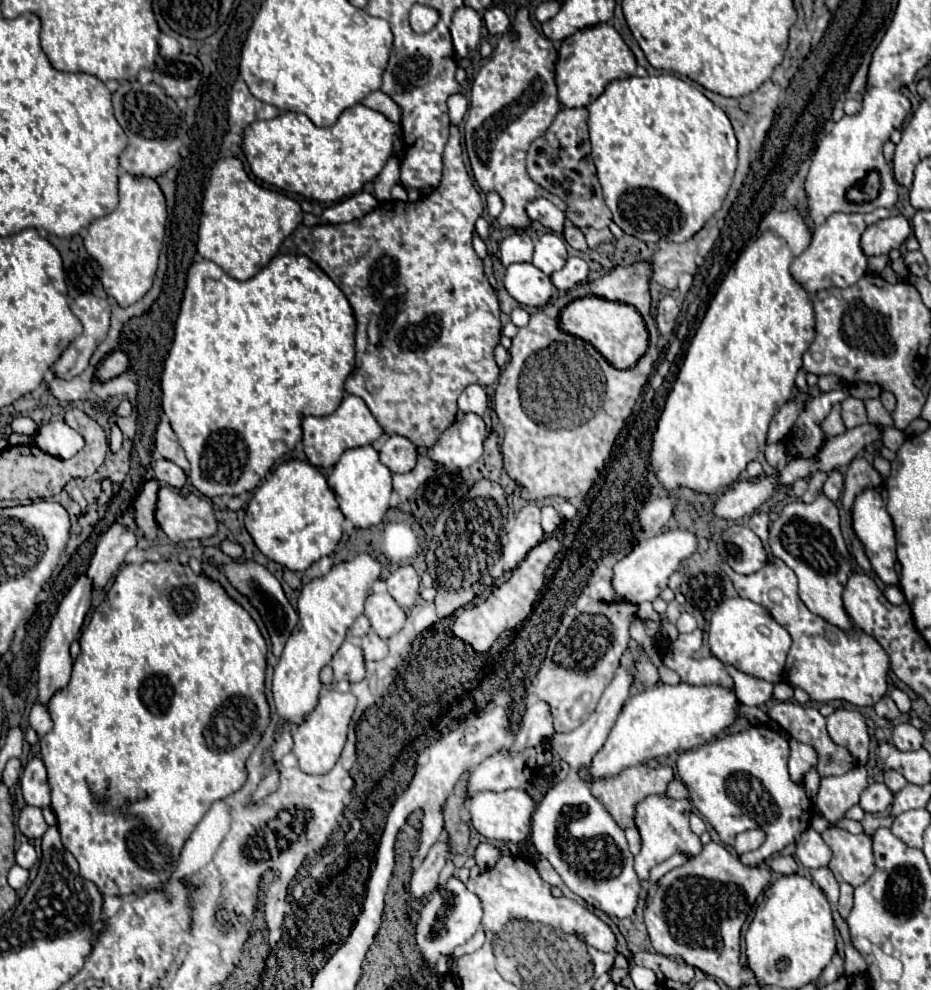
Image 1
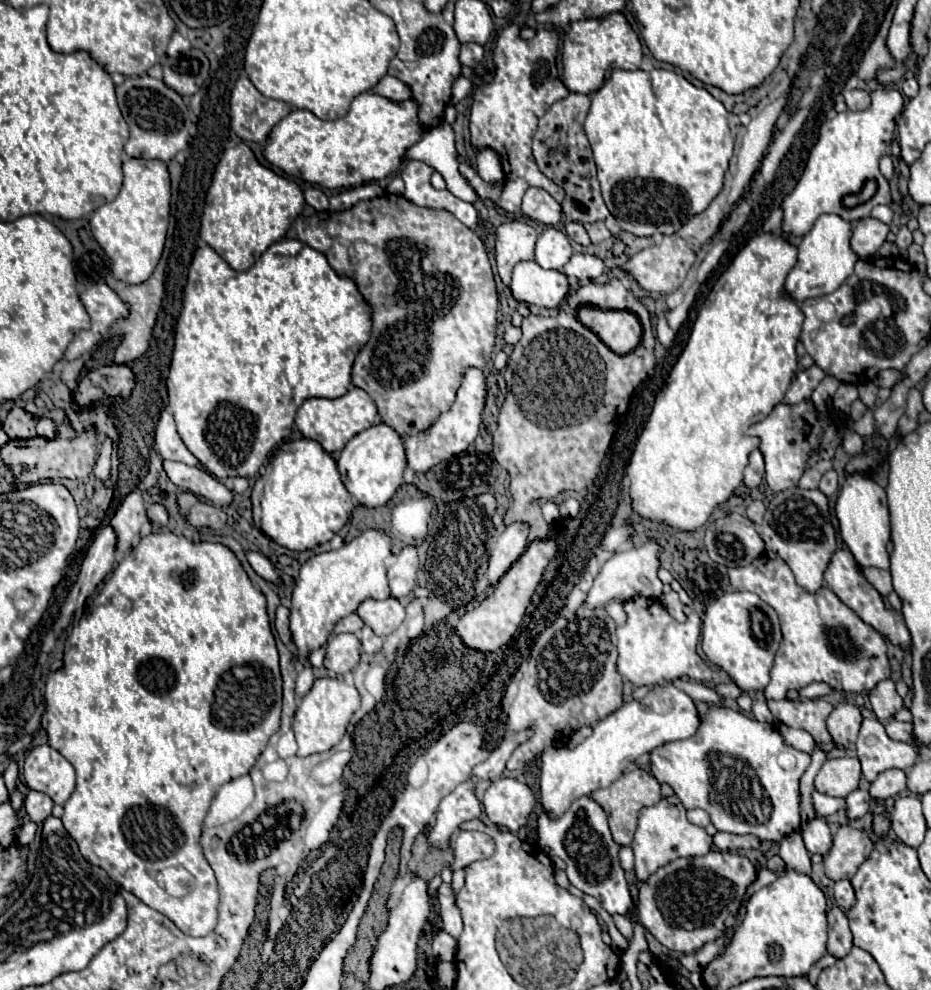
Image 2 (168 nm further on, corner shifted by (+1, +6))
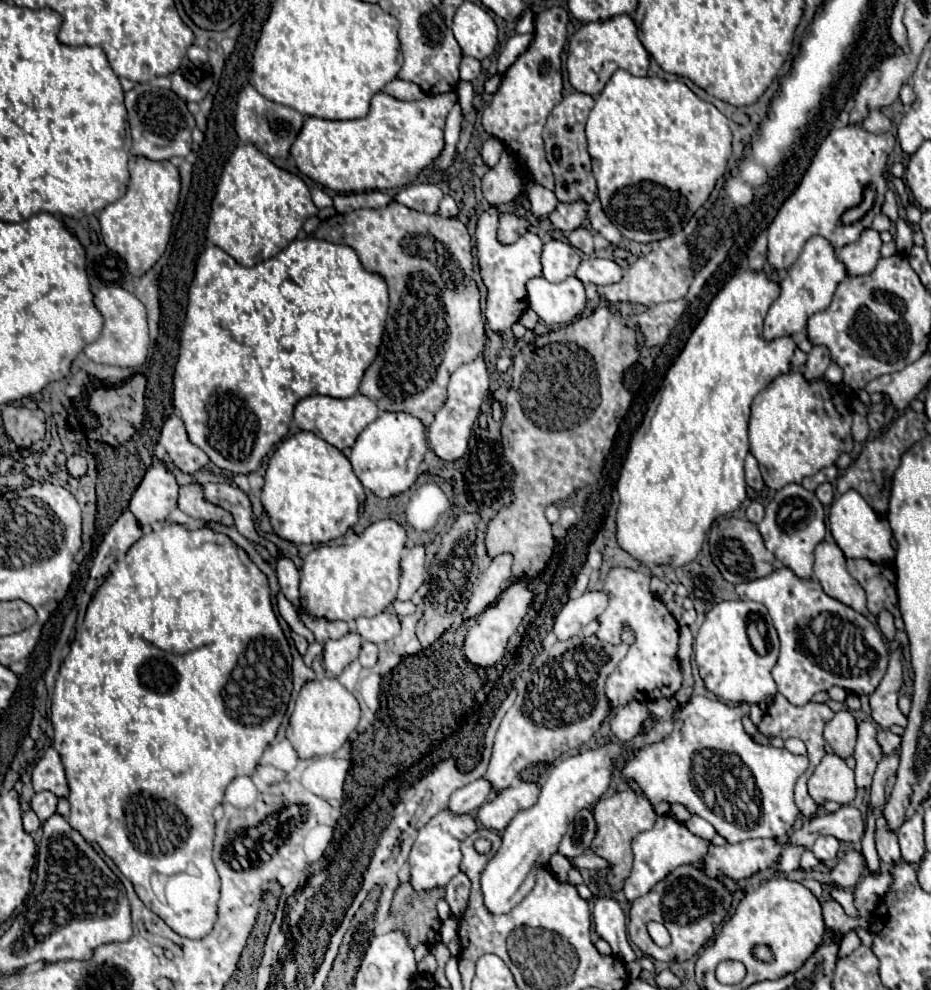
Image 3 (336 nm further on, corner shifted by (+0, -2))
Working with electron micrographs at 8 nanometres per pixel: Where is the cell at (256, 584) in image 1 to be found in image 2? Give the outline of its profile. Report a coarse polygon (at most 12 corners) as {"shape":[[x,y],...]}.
{"shape":[[288,608],[276,610],[276,632],[284,644],[290,644]]}

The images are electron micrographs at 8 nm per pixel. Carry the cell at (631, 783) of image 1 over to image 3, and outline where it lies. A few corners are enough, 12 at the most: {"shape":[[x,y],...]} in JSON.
{"shape":[[633,790],[599,800],[591,850],[611,866],[605,882],[623,890],[631,840],[655,824],[653,806]]}

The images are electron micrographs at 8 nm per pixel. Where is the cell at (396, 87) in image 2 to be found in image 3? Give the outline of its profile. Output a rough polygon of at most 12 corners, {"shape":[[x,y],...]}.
{"shape":[[401,78],[391,80],[385,92],[399,100],[421,100],[425,92]]}

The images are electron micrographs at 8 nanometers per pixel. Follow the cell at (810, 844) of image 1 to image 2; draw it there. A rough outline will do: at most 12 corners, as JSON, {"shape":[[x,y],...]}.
{"shape":[[814,818],[802,828],[810,854],[828,854],[832,834],[826,820]]}

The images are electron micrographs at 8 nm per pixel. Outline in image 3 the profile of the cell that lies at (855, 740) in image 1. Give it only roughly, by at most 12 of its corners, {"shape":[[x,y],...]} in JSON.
{"shape":[[849,710],[825,724],[825,742],[839,758],[853,756],[857,724]]}

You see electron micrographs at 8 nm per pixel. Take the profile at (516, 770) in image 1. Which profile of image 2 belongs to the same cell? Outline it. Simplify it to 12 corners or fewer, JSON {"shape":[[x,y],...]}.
{"shape":[[474,780],[440,802],[430,844],[446,848],[462,822],[480,816]]}

